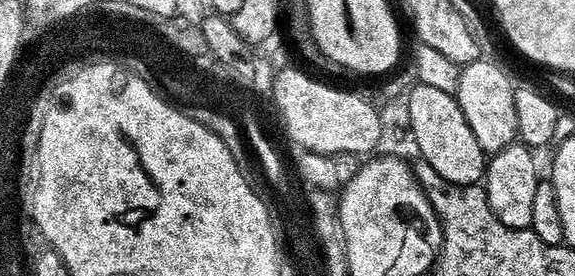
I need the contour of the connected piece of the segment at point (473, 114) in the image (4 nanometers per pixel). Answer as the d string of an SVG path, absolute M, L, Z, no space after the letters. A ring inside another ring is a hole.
M482 57L475 64L464 66L459 72L457 98L461 113L465 113L465 121L469 121L473 137L477 137L477 145L481 145L481 149L489 157L516 146L519 126L515 88L516 84L511 83L506 69L490 63L487 57Z

